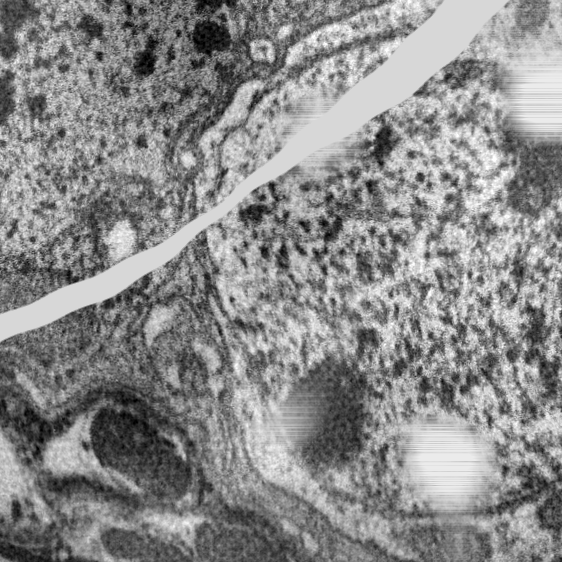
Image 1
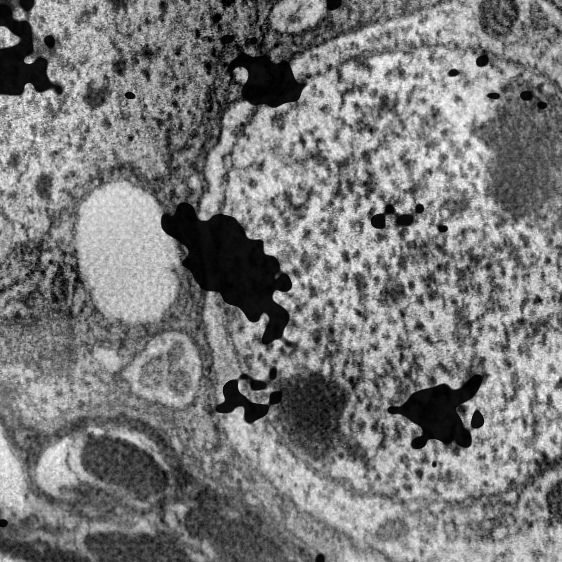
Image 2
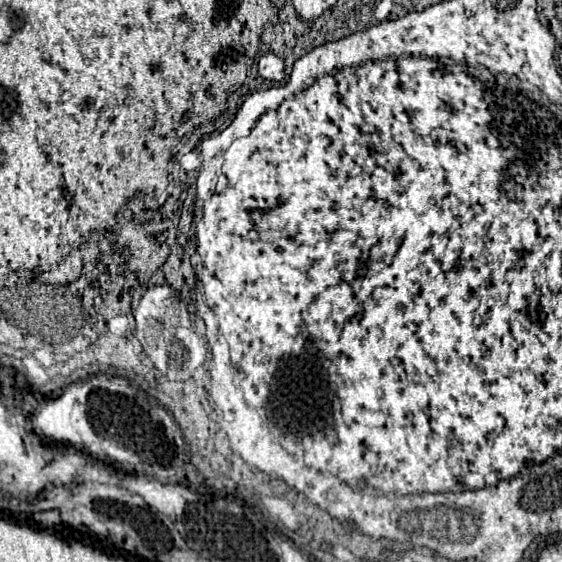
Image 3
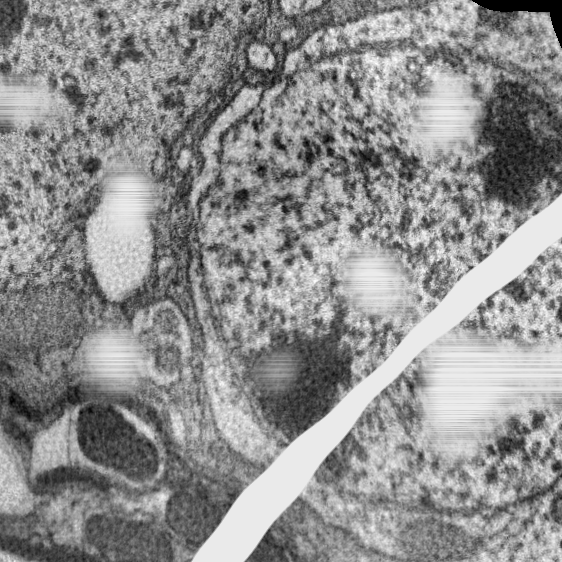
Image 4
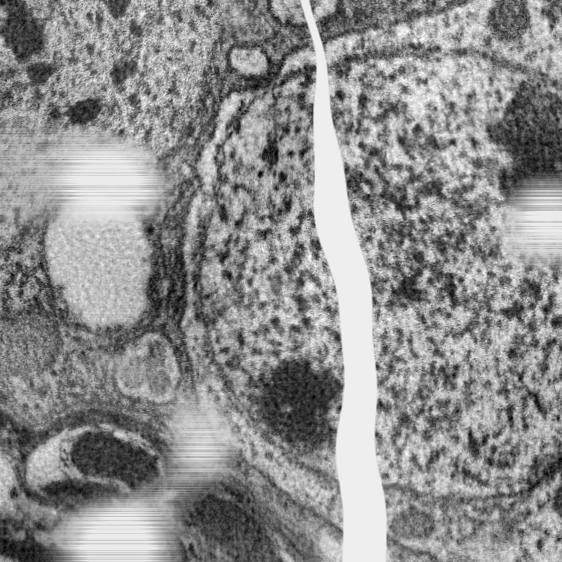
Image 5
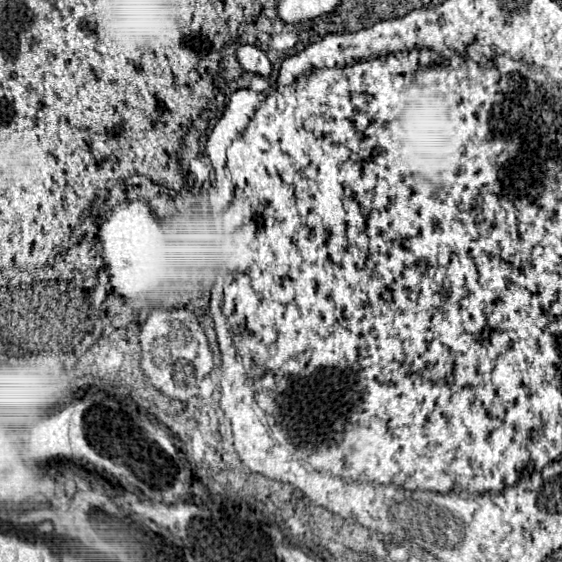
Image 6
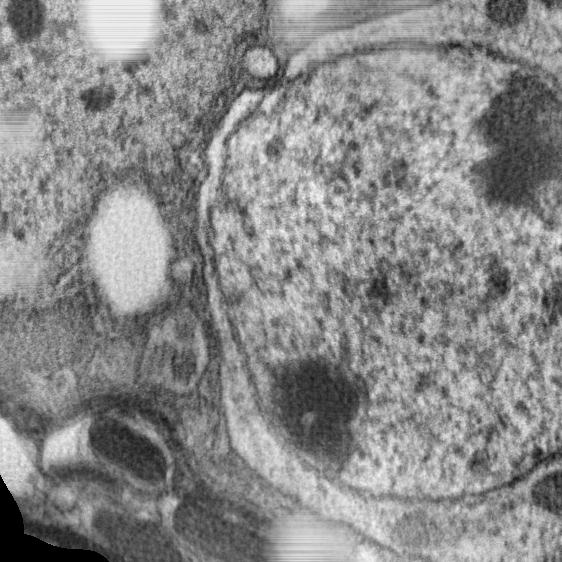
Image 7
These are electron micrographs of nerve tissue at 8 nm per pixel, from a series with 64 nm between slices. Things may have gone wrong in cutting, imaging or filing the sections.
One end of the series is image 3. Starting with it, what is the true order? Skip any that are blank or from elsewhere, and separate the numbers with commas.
3, 1, 6, 4, 7, 5, 2

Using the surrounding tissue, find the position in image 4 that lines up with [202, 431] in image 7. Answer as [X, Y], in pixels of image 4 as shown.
[189, 423]

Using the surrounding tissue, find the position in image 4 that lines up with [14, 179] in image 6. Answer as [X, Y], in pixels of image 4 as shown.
[12, 189]

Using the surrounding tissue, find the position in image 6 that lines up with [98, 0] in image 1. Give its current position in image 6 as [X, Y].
[94, 4]

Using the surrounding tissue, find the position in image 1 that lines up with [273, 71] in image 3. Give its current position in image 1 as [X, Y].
[266, 52]

